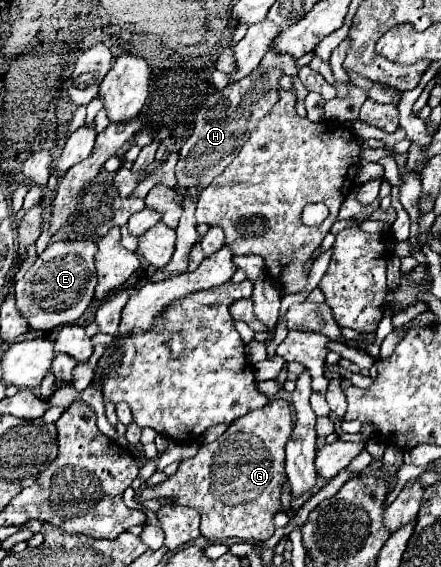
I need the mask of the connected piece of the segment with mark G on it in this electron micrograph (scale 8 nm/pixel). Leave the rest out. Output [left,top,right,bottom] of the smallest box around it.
[141,398,293,542]

